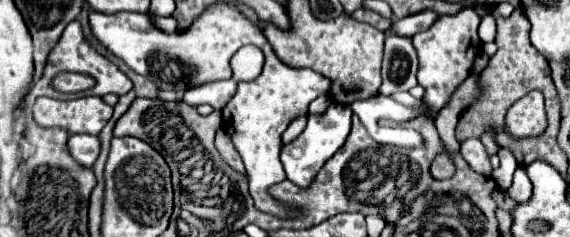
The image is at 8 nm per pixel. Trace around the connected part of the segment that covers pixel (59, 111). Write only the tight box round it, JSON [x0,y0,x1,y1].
[33,96,113,134]

